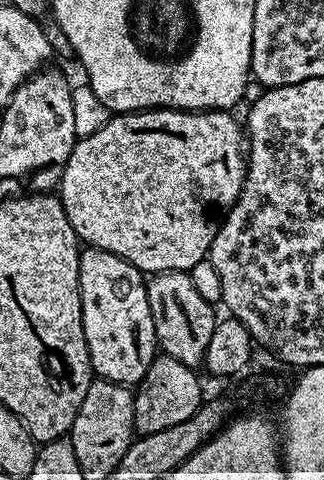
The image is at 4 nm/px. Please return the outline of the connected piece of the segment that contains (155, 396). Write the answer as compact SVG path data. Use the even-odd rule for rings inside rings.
M165 353L153 359L134 391L135 428L140 435L173 428L173 424L181 424L181 420L189 420L189 416L197 413L205 395L195 374L198 373L192 367L181 364L181 360L173 360Z

